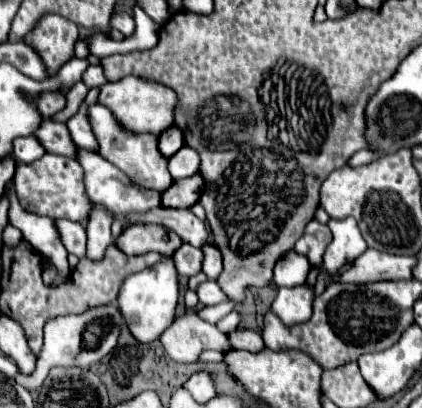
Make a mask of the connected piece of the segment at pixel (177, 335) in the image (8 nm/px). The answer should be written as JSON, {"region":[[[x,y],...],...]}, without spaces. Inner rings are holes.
{"region":[[[196,313],[178,317],[162,335],[164,351],[178,363],[196,363],[206,349],[230,351],[230,339],[216,325],[200,319]]]}

